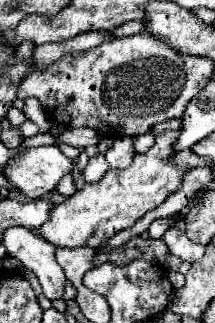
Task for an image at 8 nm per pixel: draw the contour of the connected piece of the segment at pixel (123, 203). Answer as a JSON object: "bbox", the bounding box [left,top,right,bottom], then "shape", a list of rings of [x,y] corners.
{"bbox":[38,131,190,247],"shape":[[[164,131],[156,137],[156,143],[146,153],[134,155],[130,167],[108,169],[102,181],[94,185],[86,183],[84,189],[76,191],[72,197],[52,209],[50,221],[38,229],[38,235],[56,247],[100,247],[100,243],[114,233],[130,229],[148,211],[156,209],[172,193],[176,193],[182,187],[182,177],[190,171],[186,167],[178,167],[174,161],[176,149],[172,143],[176,143],[176,135],[180,135],[180,131]]]}

